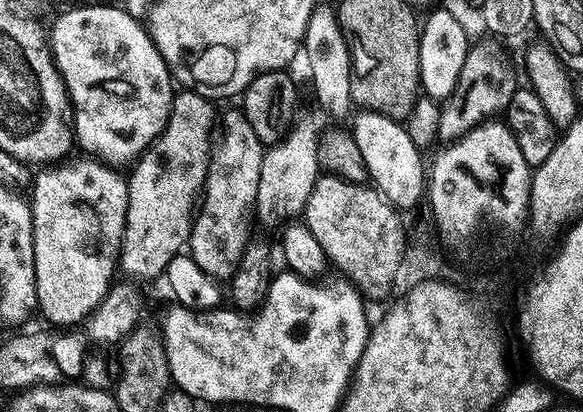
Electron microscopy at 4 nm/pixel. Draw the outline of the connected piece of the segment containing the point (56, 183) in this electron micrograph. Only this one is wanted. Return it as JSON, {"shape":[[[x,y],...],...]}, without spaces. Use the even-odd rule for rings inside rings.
{"shape":[[[88,156],[72,161],[45,165],[41,169],[44,171],[35,175],[30,186],[38,310],[41,315],[44,313],[46,321],[56,326],[70,326],[66,328],[79,327],[83,318],[84,321],[91,319],[92,313],[100,307],[100,301],[114,285],[112,277],[118,274],[128,203],[128,179],[119,169],[105,166]]]}

